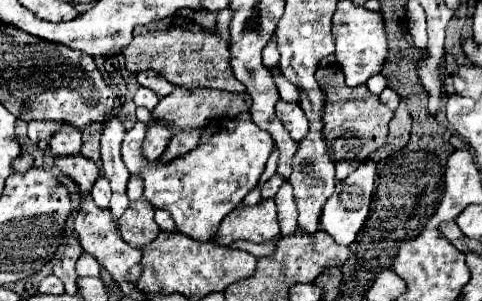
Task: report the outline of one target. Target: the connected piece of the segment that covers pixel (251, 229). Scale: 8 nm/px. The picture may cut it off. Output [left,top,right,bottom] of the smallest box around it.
[216,200,280,246]

